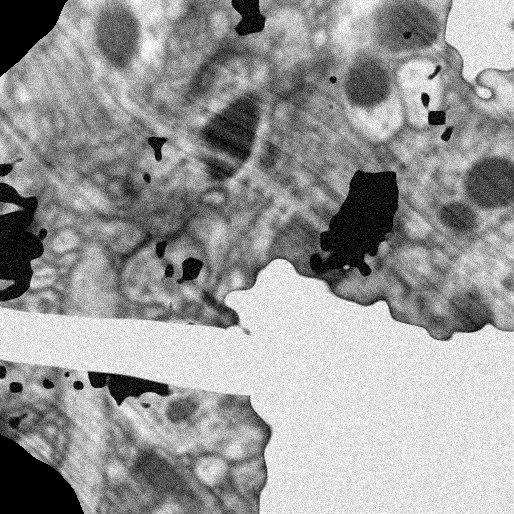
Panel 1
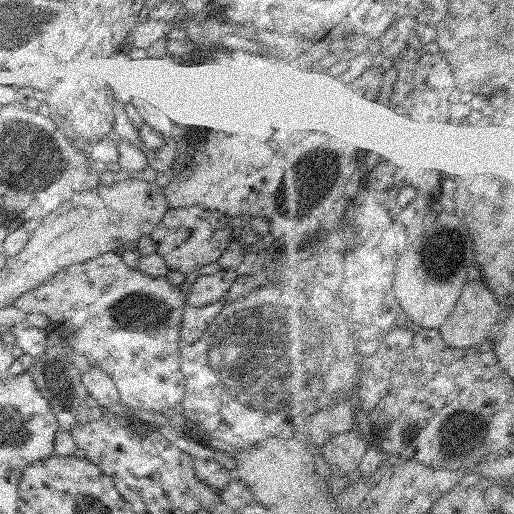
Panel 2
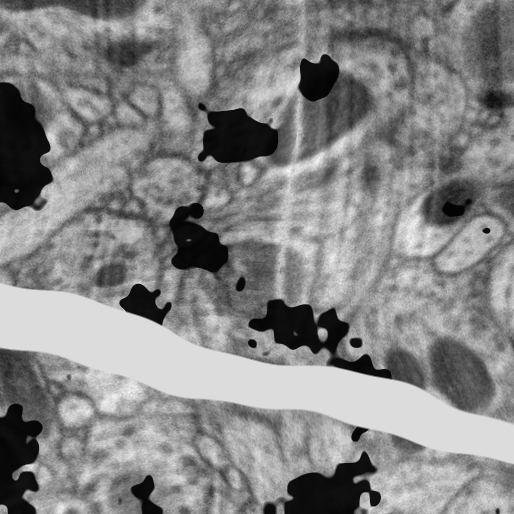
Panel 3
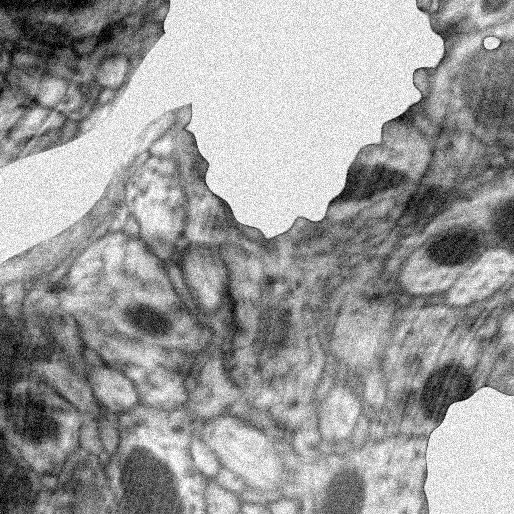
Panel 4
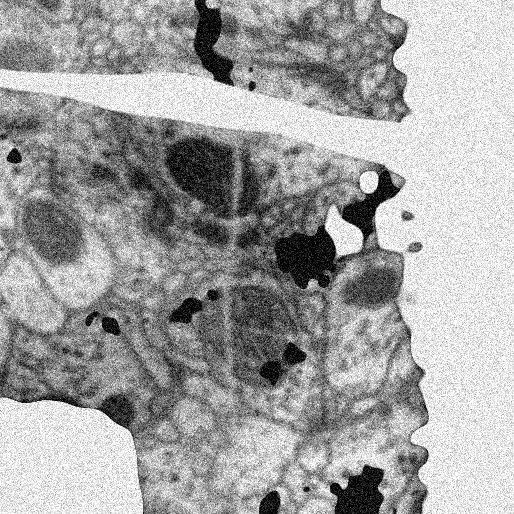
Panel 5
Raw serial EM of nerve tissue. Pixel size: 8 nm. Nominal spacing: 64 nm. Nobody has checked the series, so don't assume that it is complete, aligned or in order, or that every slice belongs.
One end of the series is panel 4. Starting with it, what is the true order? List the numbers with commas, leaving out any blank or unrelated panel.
4, 1, 3, 5, 2

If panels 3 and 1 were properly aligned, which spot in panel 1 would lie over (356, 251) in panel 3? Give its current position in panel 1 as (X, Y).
(349, 166)

